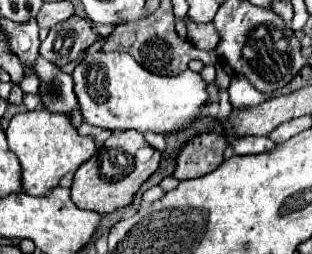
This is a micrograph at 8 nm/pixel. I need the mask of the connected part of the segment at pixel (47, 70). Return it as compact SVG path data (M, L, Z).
M38 56L34 60L32 70L40 78L38 94L42 98L42 106L50 112L66 114L68 118L72 118L72 112L78 108L78 98L74 92L72 74L62 72L60 68L56 68L56 64L44 60L44 56Z

